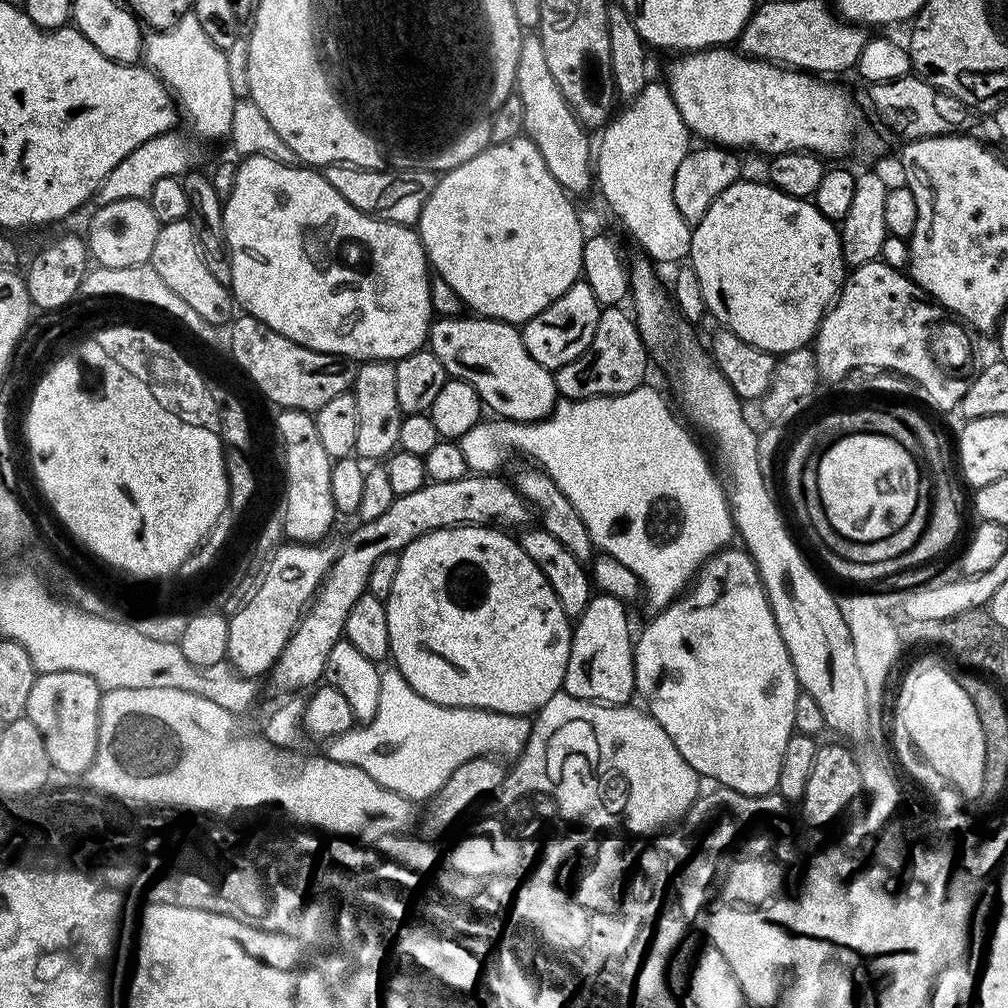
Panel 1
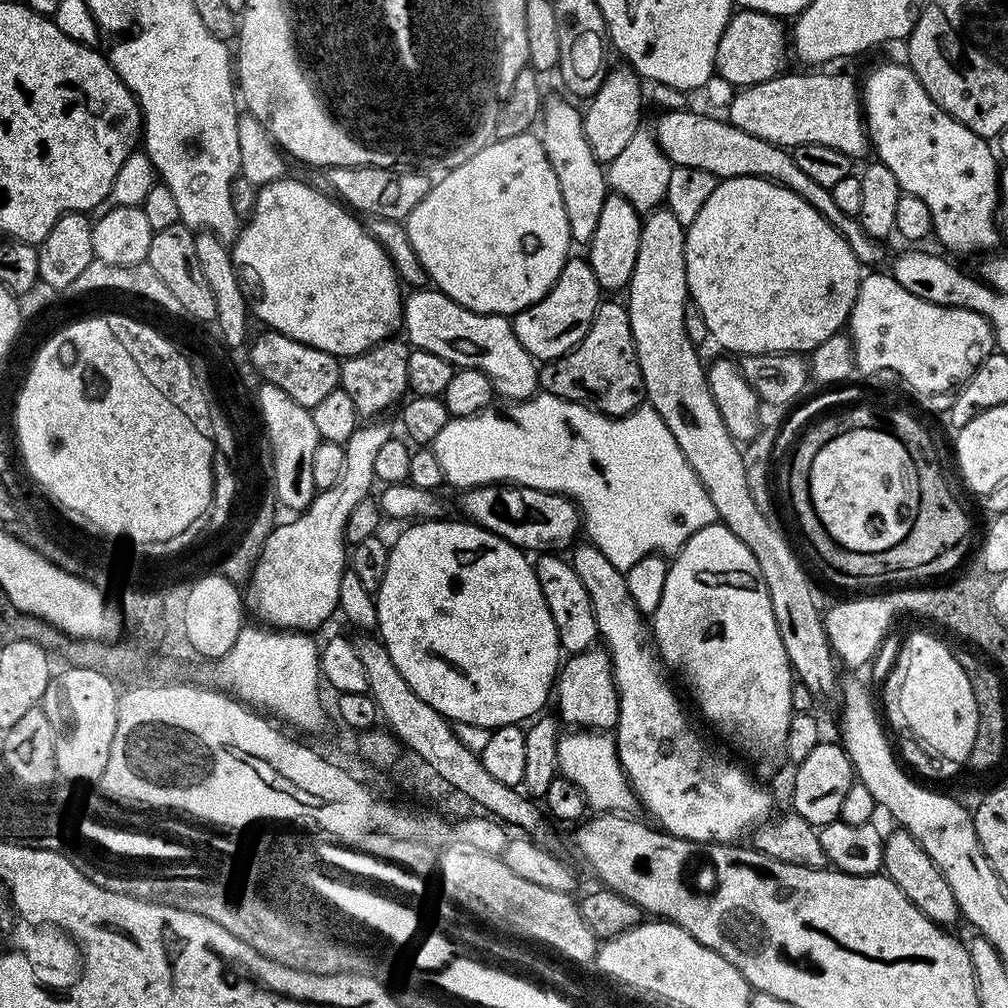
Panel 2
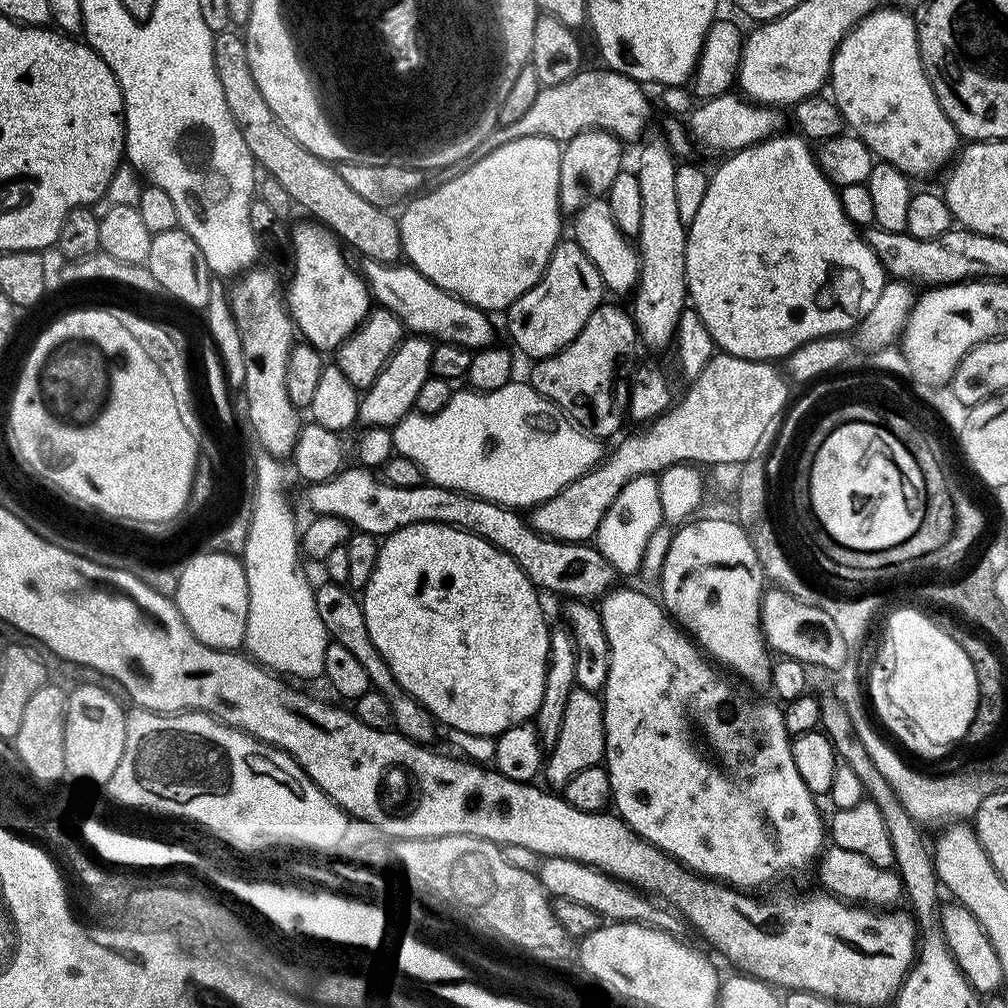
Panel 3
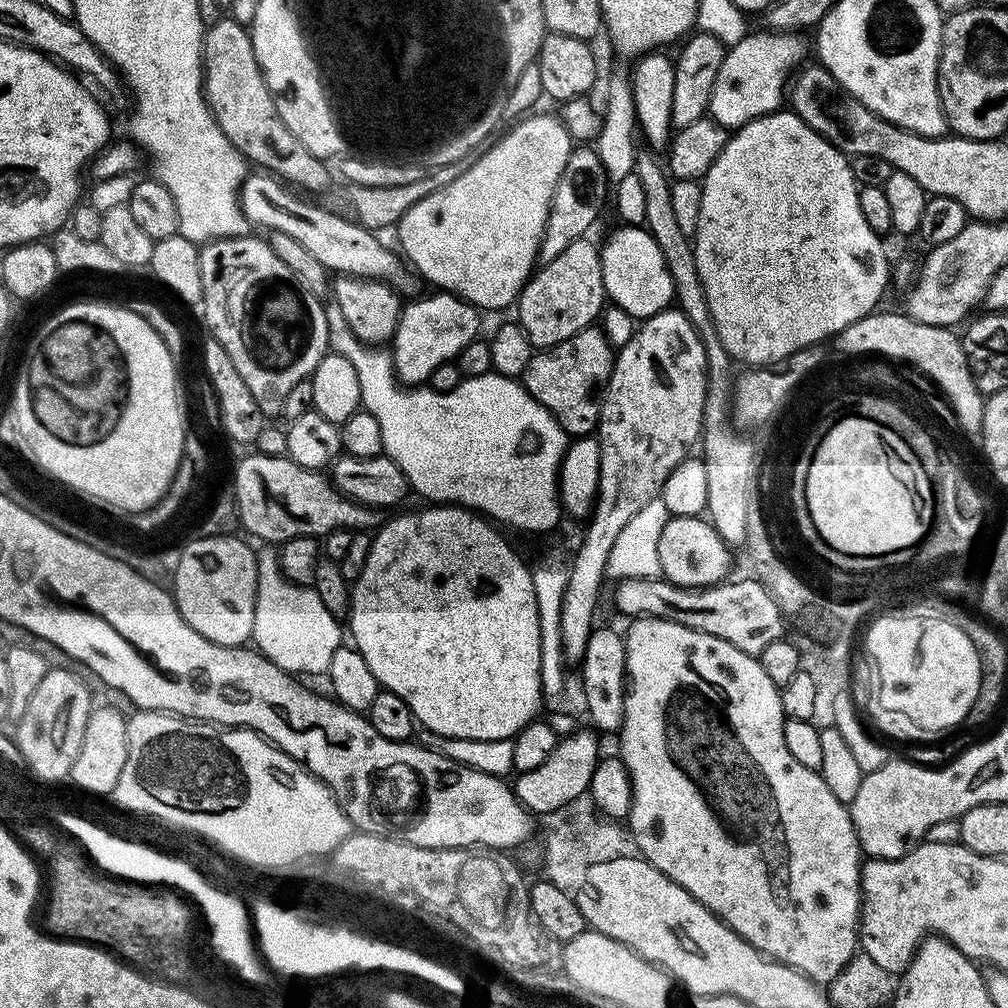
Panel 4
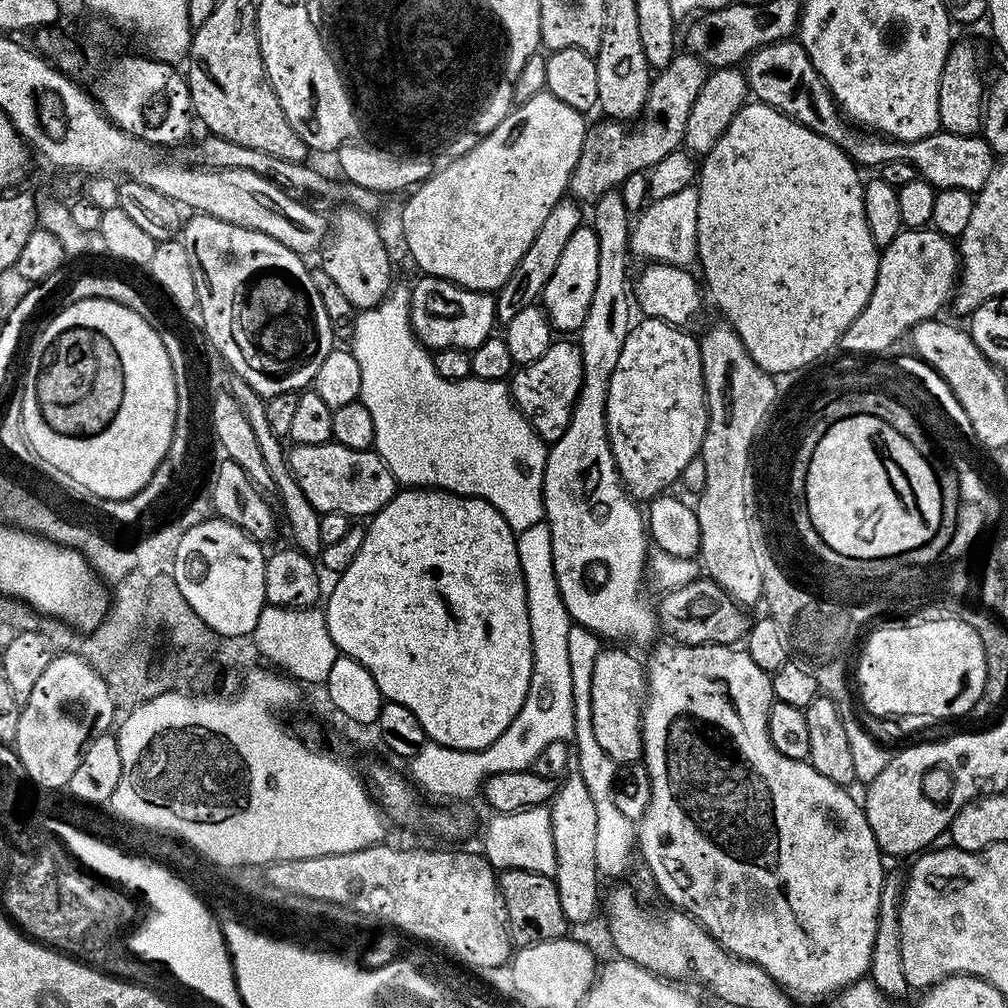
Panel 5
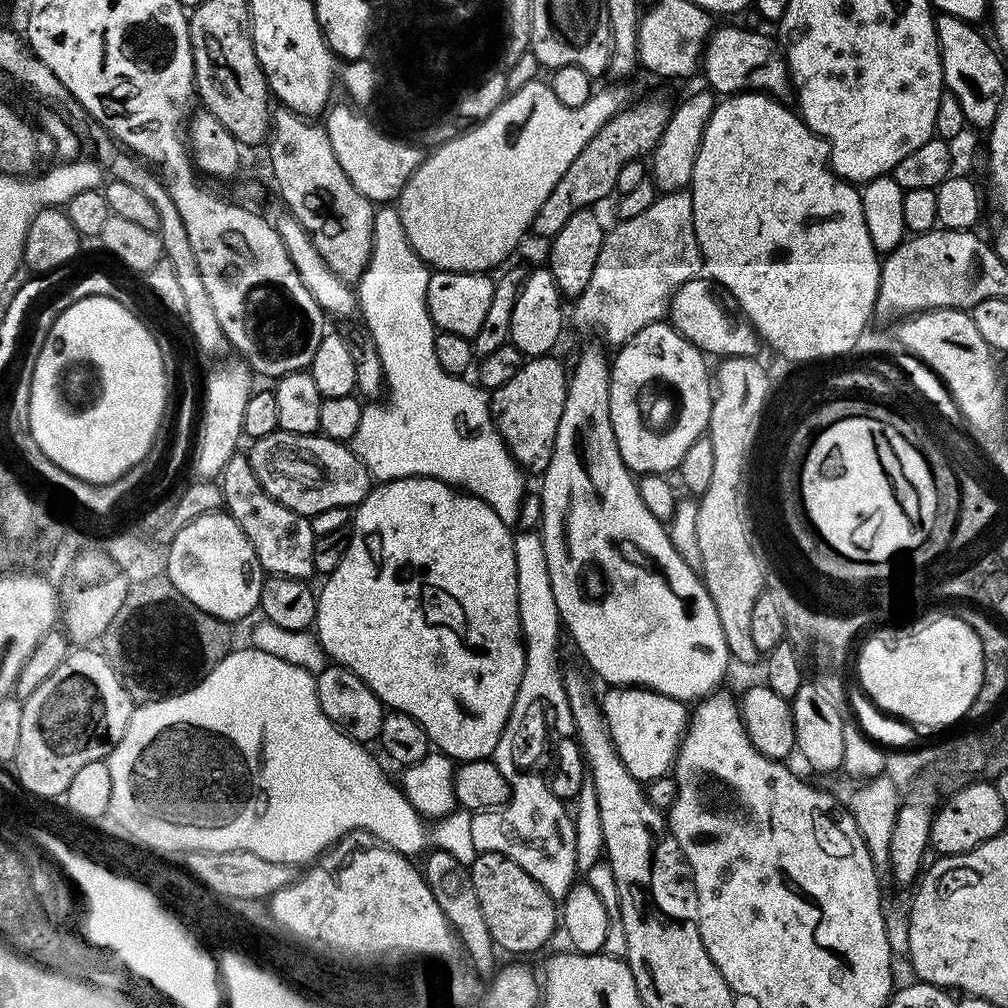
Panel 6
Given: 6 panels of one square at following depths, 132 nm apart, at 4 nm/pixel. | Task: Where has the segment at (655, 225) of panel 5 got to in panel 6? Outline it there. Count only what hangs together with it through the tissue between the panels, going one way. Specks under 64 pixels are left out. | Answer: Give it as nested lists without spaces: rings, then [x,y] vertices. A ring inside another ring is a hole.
[[[688,190],[665,192],[657,195],[656,201],[642,214],[629,220],[620,220],[617,228],[609,227],[604,234],[598,262],[594,262],[594,274],[581,296],[575,297],[576,324],[580,328],[600,328],[605,345],[619,346],[626,343],[642,326],[659,324],[667,317],[668,303],[678,289],[702,272],[700,247],[694,234],[694,202]]]

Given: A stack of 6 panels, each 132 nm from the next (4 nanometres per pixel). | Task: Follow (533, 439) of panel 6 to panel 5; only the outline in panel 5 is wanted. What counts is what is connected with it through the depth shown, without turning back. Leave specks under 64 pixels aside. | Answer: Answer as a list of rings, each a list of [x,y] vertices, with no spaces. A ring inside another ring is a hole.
[[[568,338],[557,339],[538,358],[538,362],[521,364],[510,377],[510,391],[516,408],[530,422],[530,426],[551,446],[566,434],[566,426],[570,426],[570,418],[574,414],[574,406],[578,394],[582,390],[582,354],[579,343],[572,344]]]

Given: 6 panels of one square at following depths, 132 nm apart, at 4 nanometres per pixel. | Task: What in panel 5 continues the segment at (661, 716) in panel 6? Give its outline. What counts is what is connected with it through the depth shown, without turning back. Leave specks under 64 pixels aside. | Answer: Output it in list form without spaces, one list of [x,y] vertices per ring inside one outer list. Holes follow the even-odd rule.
[[[624,646],[601,647],[594,661],[594,679],[590,685],[590,711],[594,713],[596,741],[618,766],[637,763],[644,750],[640,717],[644,710],[648,677],[642,660],[627,650],[632,651]]]

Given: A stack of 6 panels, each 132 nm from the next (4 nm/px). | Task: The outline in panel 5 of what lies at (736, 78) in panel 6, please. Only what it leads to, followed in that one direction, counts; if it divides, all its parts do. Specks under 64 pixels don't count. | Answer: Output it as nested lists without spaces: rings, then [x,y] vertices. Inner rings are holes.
[[[789,38],[770,46],[762,46],[748,57],[742,71],[748,82],[749,93],[759,103],[770,105],[783,116],[789,116],[791,120],[797,120],[802,126],[814,130],[814,134],[834,142],[848,153],[852,163],[857,166],[865,164],[876,170],[886,162],[908,160],[915,166],[917,173],[923,179],[929,180],[937,190],[961,188],[973,194],[986,186],[990,178],[994,167],[994,153],[984,141],[983,135],[959,136],[941,130],[926,138],[902,141],[893,140],[883,132],[853,126],[841,112],[840,105],[833,98],[818,70],[814,70],[814,62],[810,62],[799,39]]]

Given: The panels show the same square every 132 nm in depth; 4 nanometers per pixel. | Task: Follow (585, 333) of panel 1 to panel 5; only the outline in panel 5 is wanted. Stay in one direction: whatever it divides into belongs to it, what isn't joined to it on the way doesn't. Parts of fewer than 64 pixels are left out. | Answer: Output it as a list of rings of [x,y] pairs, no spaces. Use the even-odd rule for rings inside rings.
[[[582,226],[574,230],[570,242],[566,242],[566,250],[562,250],[562,259],[558,261],[558,267],[554,269],[550,282],[546,282],[544,287],[542,307],[557,333],[579,333],[582,322],[586,322],[586,314],[590,310],[590,302],[594,298],[594,286],[597,282],[598,234],[594,234],[591,226]]]

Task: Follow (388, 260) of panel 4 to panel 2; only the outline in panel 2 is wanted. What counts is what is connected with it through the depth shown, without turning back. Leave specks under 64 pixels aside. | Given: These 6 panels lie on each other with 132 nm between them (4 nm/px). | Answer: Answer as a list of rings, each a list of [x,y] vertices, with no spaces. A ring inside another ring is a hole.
[[[429,286],[409,291],[404,296],[402,332],[412,348],[430,350],[430,354],[446,358],[453,369],[482,370],[482,374],[490,378],[493,393],[497,397],[505,396],[505,401],[530,400],[537,395],[538,361],[518,342],[509,317],[475,312]]]

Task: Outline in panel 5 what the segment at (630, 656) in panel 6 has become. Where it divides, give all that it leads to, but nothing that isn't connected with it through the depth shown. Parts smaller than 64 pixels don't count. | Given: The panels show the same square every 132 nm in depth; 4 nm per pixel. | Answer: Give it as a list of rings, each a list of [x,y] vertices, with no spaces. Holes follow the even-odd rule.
[[[616,190],[604,192],[602,198],[594,202],[593,208],[596,209],[592,212],[590,226],[594,234],[598,234],[598,282],[594,286],[594,298],[586,314],[586,322],[582,322],[578,333],[582,354],[582,390],[576,399],[570,426],[566,426],[566,434],[562,434],[562,438],[558,438],[558,442],[548,449],[544,471],[544,520],[553,540],[553,566],[558,590],[571,619],[608,642],[651,645],[657,639],[658,616],[653,605],[651,608],[644,597],[650,537],[646,531],[645,517],[641,509],[640,512],[636,509],[637,501],[629,496],[627,488],[620,483],[620,471],[616,469],[606,430],[606,394],[610,374],[614,374],[614,366],[618,366],[618,354],[622,354],[628,330],[634,323],[630,276],[628,280],[628,240],[632,236],[634,220],[626,210],[626,202],[622,202]]]

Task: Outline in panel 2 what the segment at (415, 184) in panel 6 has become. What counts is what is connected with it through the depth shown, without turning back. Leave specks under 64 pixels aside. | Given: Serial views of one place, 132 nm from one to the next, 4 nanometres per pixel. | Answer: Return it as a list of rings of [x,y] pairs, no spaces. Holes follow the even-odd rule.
[[[525,134],[506,138],[505,140],[493,139],[484,149],[480,150],[468,162],[452,171],[445,171],[439,177],[440,181],[429,187],[426,198],[414,206],[408,215],[406,227],[412,249],[418,254],[422,266],[428,271],[428,279],[439,291],[444,292],[454,302],[466,306],[475,312],[490,314],[491,316],[513,317],[516,313],[526,310],[534,302],[538,302],[554,286],[558,274],[562,274],[565,260],[569,259],[568,247],[573,247],[574,241],[570,234],[570,222],[566,222],[566,206],[562,202],[562,190],[558,190],[558,178],[554,178],[554,170],[540,145],[540,137],[536,134]]]

